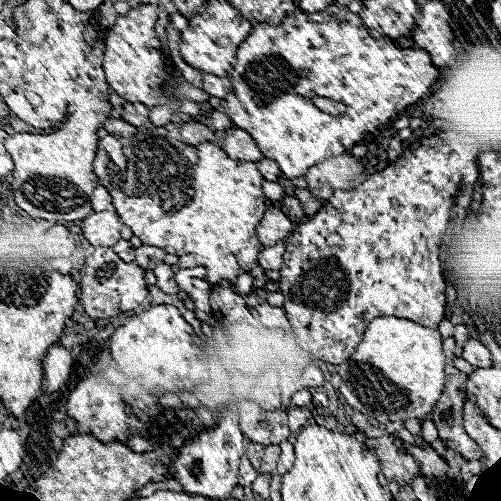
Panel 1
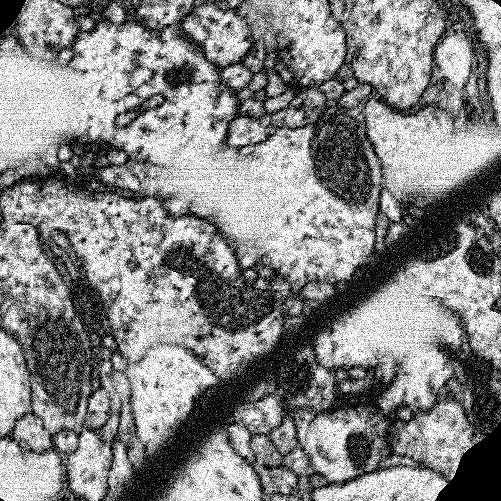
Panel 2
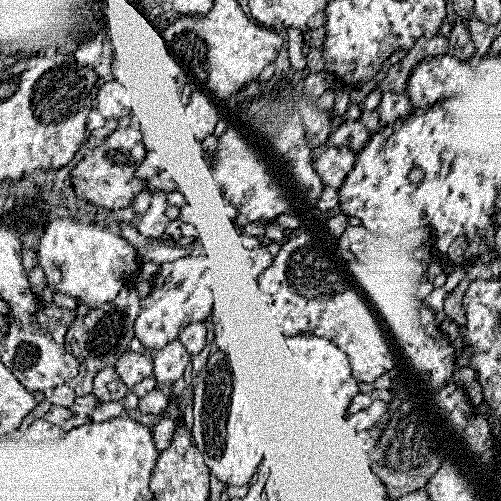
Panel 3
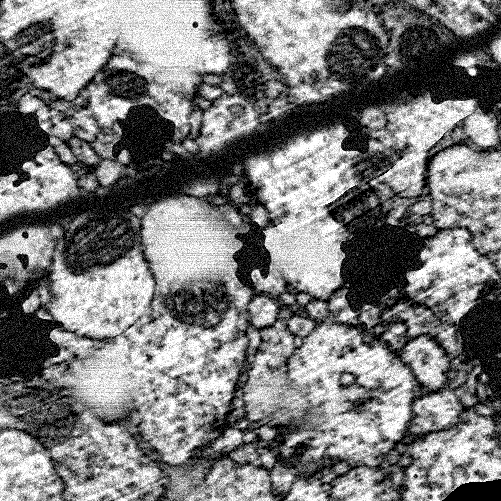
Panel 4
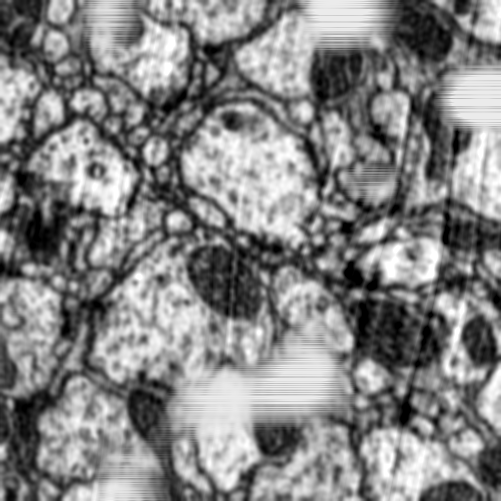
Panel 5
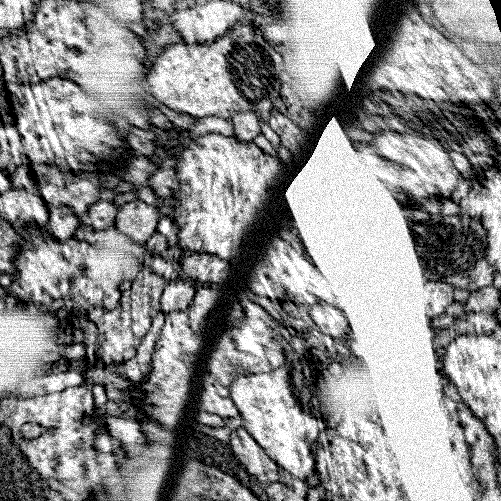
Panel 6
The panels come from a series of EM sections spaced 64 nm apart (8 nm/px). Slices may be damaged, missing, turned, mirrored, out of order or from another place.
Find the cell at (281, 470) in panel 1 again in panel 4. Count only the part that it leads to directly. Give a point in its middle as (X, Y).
(86, 179)

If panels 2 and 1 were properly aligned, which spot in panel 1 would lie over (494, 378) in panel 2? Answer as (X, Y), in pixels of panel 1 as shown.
(25, 430)

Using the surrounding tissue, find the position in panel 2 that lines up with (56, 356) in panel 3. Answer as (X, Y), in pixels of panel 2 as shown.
(332, 427)

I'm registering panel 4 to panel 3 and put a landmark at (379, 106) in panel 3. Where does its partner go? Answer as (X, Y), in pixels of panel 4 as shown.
(394, 318)

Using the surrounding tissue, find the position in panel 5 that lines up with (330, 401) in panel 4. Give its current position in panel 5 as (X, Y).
(78, 194)

